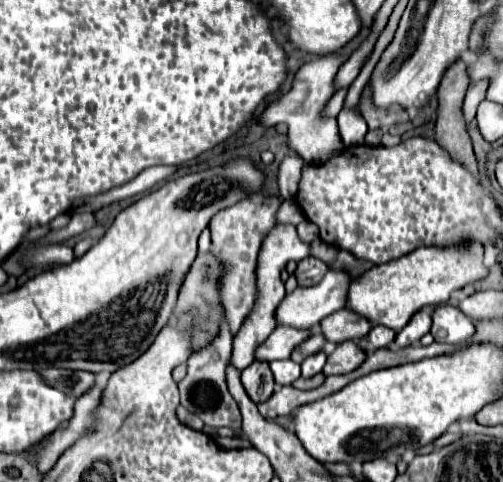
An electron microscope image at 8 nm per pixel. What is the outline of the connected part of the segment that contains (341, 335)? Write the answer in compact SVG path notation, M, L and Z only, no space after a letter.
M338 310L320 322L320 330L330 344L340 344L344 340L360 340L364 338L364 334L368 334L370 328L370 322L364 322L364 318L352 318L348 310Z

